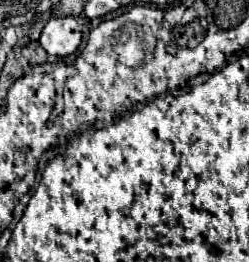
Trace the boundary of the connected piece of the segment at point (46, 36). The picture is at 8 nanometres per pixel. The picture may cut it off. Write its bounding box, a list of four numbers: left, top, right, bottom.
[39,16,81,58]

